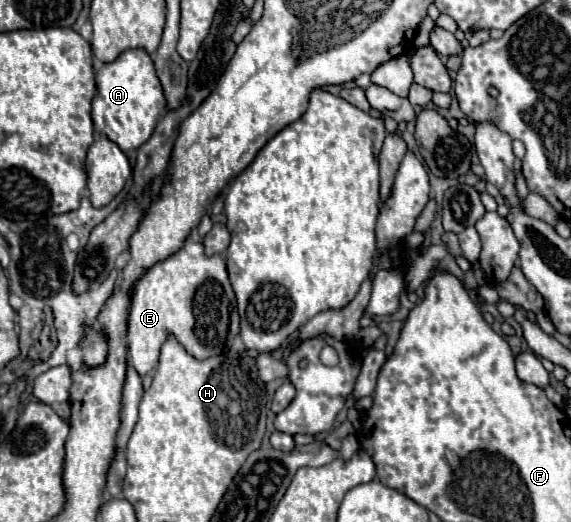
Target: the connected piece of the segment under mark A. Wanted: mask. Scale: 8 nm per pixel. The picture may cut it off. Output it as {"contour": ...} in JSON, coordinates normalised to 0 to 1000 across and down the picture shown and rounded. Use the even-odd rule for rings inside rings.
{"contour":[[[252,92],[217,96],[200,119],[179,123],[168,138],[168,184],[161,192],[161,230],[168,253],[203,272],[217,291],[242,284],[266,261],[277,226],[291,215],[291,188],[270,119]]]}

